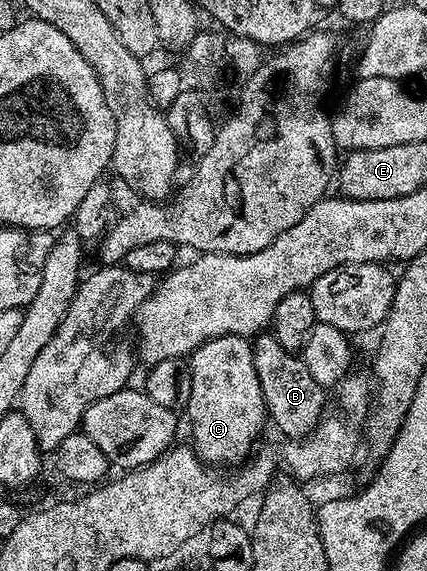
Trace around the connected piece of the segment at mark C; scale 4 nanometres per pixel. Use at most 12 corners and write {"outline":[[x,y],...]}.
{"outline":[[251,340],[188,356],[194,452],[230,469],[268,427]]}

